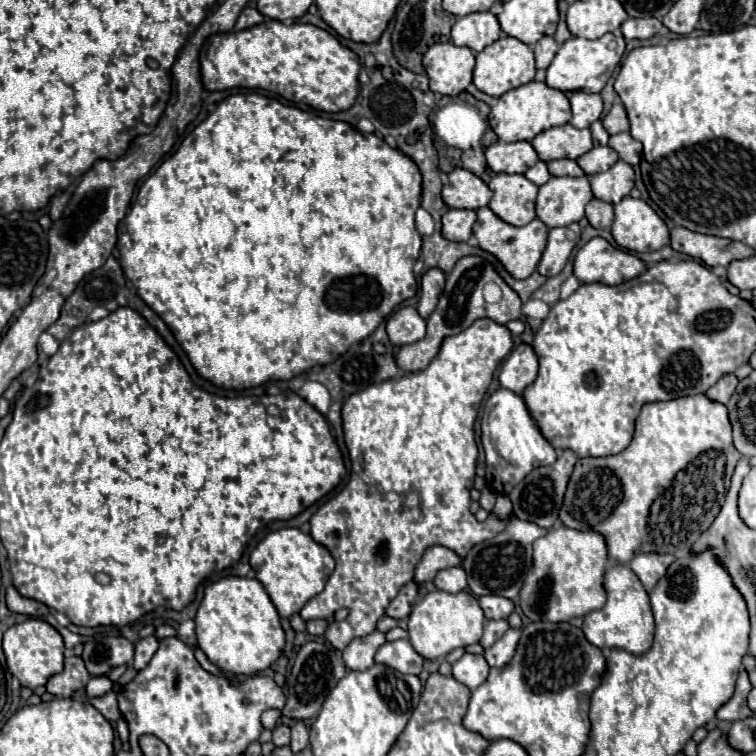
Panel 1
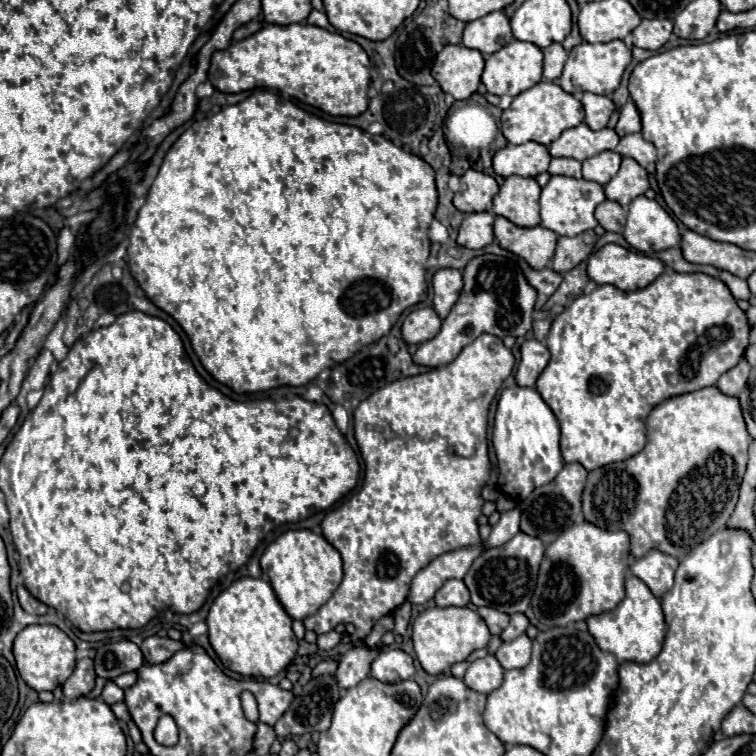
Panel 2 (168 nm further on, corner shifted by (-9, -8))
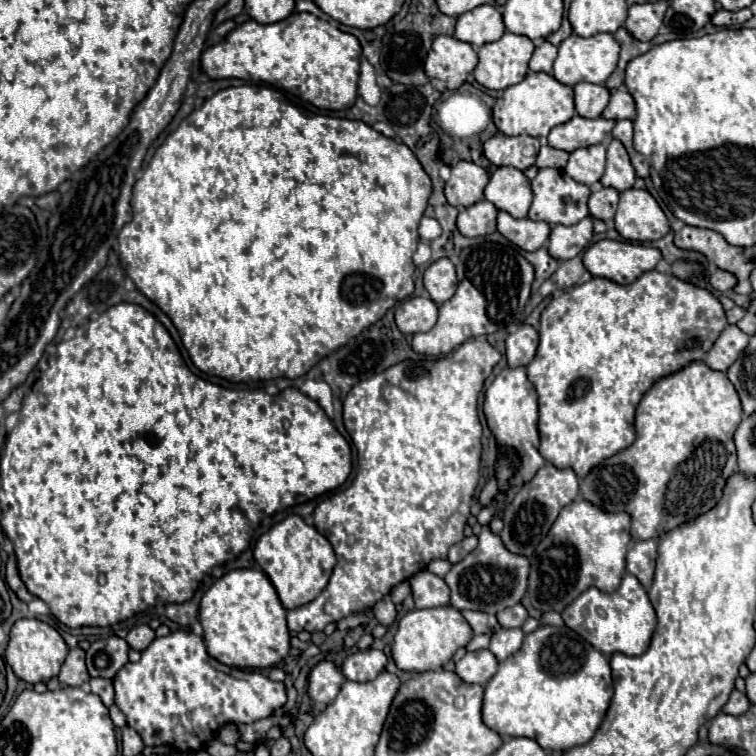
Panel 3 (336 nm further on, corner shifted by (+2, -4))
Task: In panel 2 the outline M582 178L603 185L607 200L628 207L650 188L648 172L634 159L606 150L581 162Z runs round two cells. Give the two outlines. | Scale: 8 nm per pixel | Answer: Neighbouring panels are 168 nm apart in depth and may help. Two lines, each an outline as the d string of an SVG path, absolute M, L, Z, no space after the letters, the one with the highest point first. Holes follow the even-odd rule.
M606 150L581 162L582 178L606 185L620 170L623 157L616 150Z
M624 157L616 176L603 185L607 200L628 207L636 197L644 195L650 188L648 172L634 159Z

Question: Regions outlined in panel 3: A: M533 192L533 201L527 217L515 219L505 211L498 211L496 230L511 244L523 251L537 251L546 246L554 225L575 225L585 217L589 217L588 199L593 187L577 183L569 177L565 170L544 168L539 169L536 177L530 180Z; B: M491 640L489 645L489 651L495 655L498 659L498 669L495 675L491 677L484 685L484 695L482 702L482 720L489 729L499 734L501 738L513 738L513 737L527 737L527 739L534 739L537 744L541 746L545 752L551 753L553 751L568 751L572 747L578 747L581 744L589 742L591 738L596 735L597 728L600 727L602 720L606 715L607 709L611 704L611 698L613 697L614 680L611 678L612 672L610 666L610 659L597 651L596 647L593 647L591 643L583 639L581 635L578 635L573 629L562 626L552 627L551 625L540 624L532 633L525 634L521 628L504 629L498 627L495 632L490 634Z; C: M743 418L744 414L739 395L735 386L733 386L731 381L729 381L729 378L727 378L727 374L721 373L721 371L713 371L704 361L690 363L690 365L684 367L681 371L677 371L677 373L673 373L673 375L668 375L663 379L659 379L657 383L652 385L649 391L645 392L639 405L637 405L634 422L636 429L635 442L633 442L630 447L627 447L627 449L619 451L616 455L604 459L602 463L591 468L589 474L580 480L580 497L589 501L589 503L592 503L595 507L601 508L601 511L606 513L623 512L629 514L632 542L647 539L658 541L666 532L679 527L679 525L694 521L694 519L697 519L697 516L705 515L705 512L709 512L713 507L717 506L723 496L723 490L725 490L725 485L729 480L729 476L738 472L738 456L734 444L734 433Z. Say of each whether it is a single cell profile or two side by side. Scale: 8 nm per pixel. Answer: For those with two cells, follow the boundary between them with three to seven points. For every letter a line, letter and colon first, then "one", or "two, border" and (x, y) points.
A: two, border (527, 217), (533, 220), (544, 220), (550, 227)
B: two, border (526, 634), (521, 641), (520, 647), (507, 658), (498, 662)
C: one

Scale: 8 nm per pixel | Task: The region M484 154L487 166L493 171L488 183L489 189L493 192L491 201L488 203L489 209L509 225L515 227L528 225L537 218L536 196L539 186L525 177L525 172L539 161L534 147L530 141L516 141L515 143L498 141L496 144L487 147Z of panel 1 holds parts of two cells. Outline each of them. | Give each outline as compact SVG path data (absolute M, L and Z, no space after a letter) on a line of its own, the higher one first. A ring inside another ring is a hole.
M498 141L484 151L487 166L493 174L525 174L529 168L539 161L530 141L505 143Z
M493 174L488 186L493 192L488 207L505 223L524 227L537 218L539 186L529 181L525 174Z

